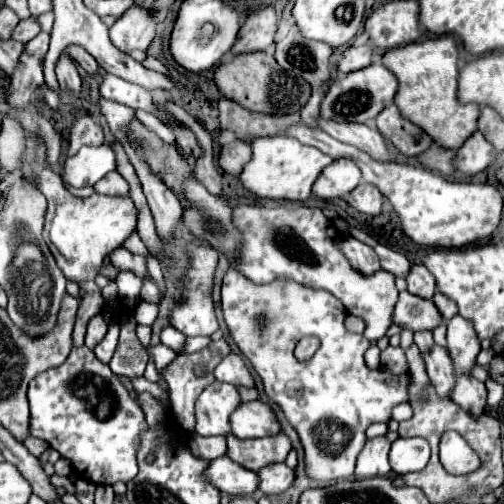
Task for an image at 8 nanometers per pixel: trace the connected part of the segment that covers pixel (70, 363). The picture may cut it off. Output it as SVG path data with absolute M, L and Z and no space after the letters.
M86 347L72 349L72 353L62 365L38 373L30 381L28 401L30 401L30 435L46 441L64 459L68 459L74 467L74 473L80 479L92 481L96 485L114 485L118 481L128 483L138 475L136 453L140 433L146 429L144 411L140 409L138 401L130 397L128 389L120 383L118 375L110 373L110 367L98 361L90 349Z

